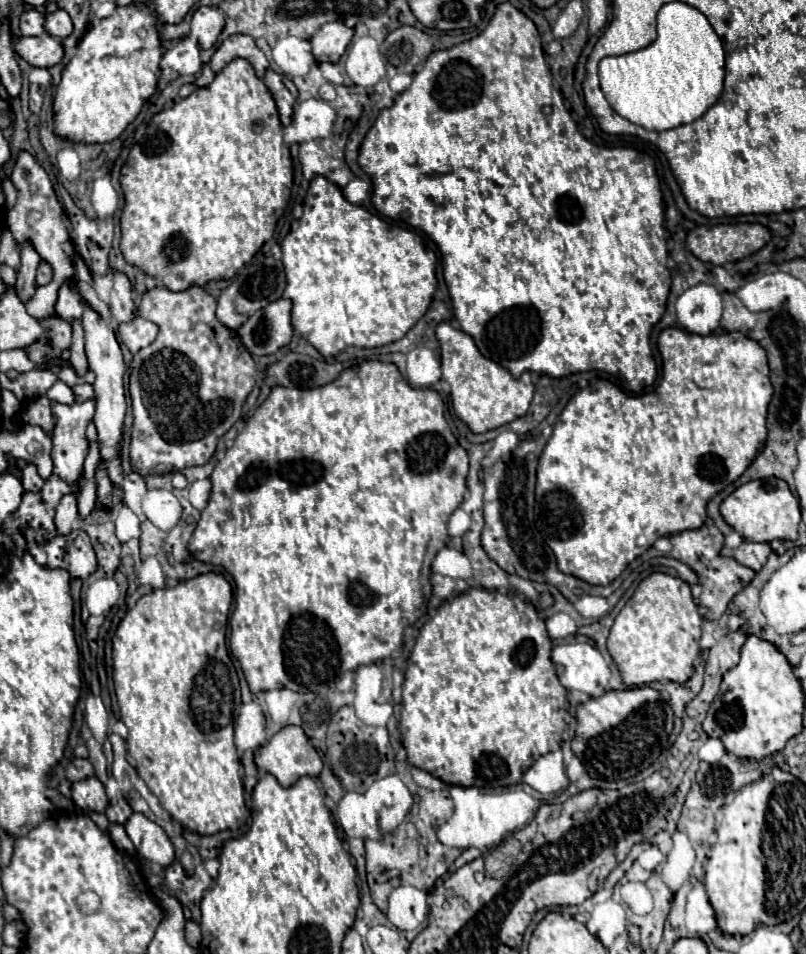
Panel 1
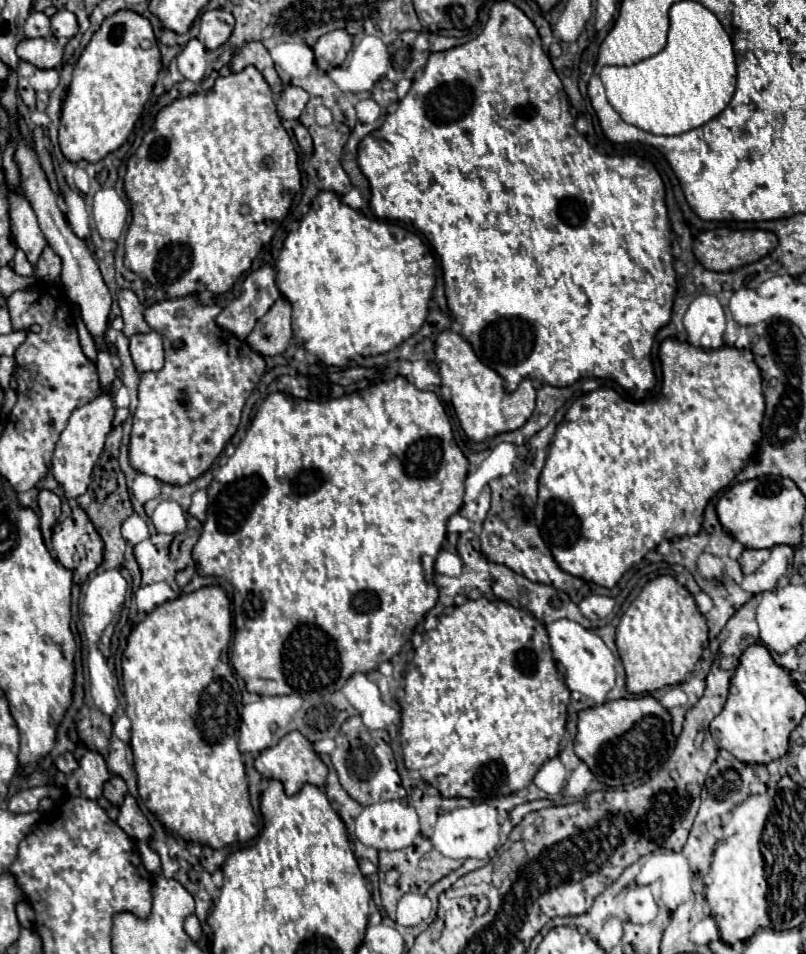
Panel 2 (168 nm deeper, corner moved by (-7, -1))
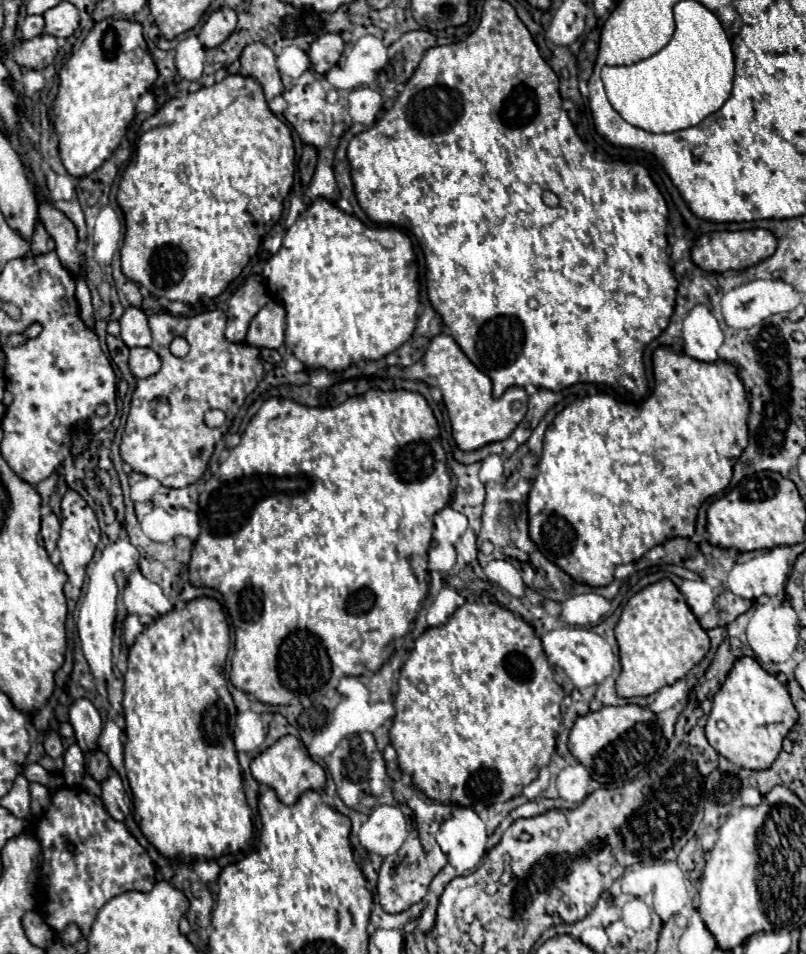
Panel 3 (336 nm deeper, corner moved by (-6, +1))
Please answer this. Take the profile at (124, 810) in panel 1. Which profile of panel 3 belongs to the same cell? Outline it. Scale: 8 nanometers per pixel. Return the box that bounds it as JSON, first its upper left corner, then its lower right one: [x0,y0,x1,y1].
[86,751,112,783]

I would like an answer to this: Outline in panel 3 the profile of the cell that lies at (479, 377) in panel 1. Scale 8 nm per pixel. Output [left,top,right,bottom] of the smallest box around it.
[396,333,528,451]

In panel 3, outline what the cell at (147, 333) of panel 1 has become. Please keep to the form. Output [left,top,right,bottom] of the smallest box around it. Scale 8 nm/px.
[130,347,162,379]

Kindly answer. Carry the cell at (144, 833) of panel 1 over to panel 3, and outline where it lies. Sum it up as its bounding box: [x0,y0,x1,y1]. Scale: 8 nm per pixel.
[102,771,132,821]

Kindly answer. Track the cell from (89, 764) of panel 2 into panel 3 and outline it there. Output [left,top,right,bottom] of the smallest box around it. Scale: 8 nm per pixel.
[70,699,102,753]

